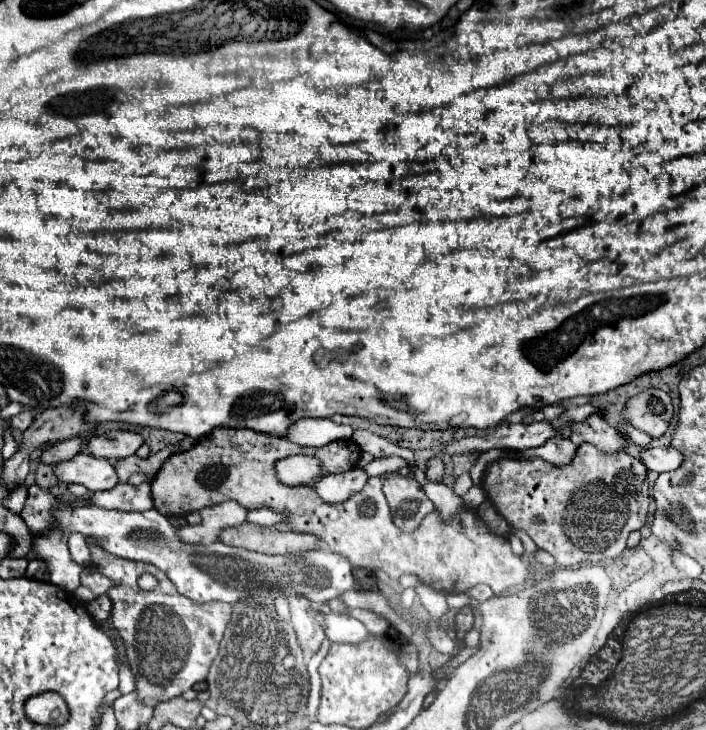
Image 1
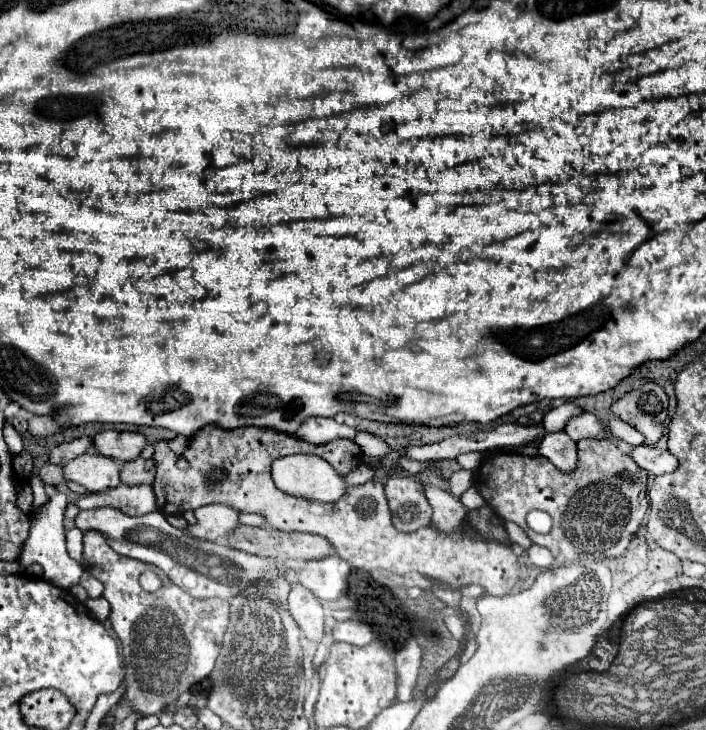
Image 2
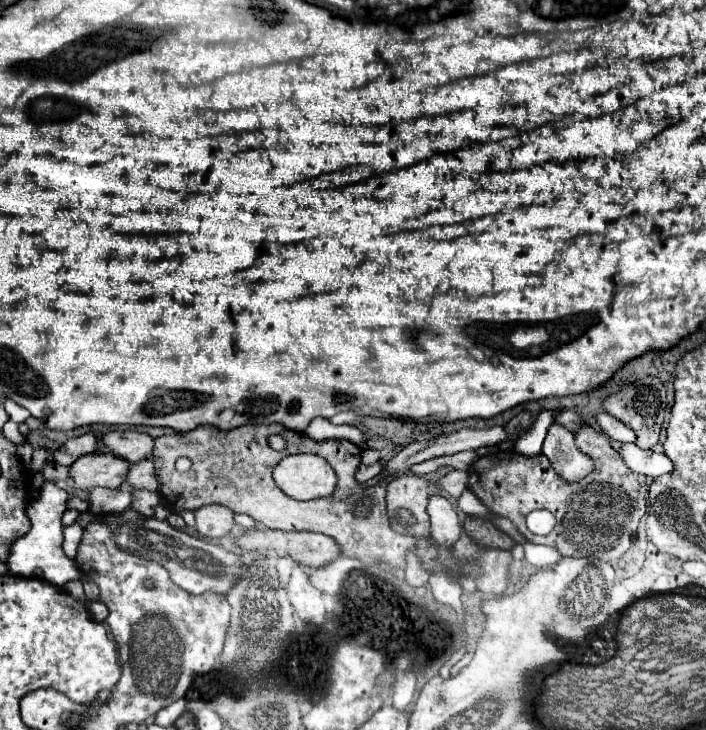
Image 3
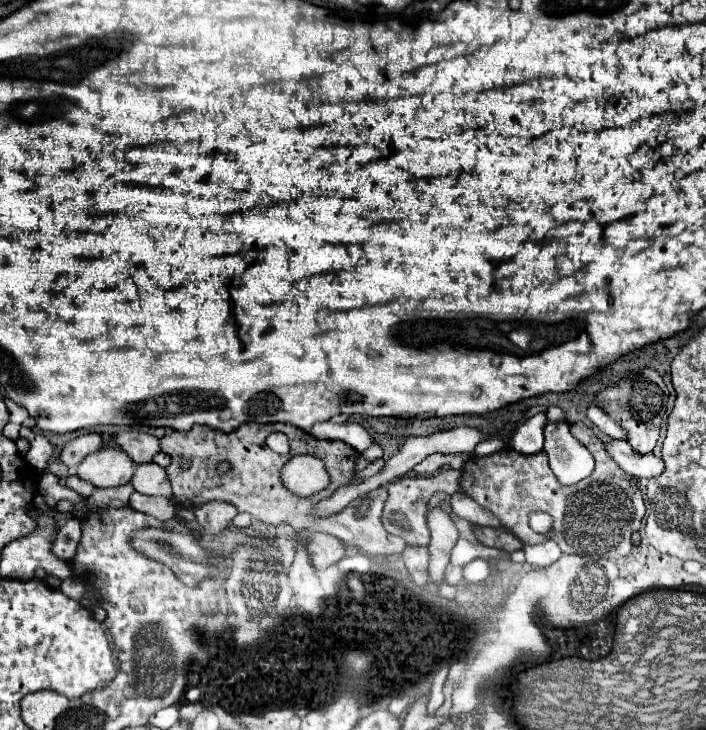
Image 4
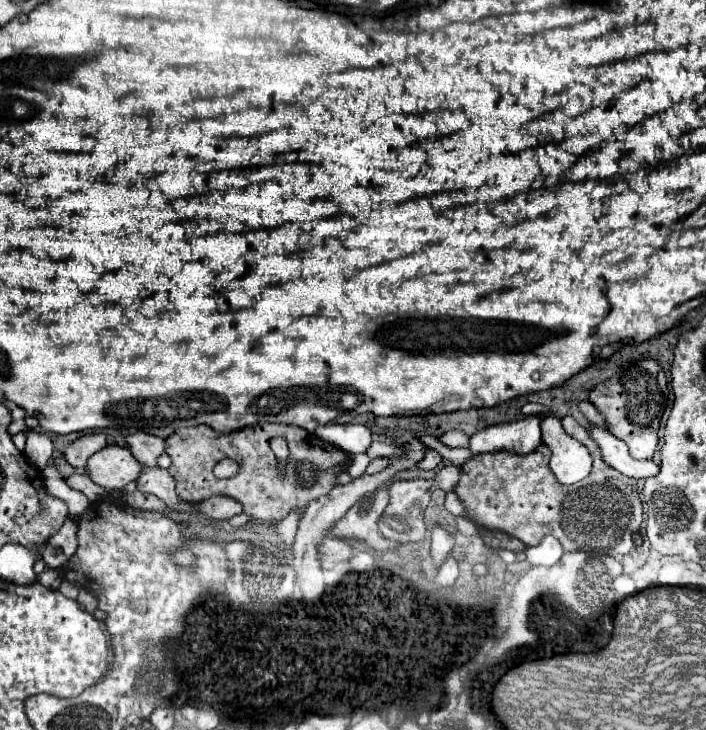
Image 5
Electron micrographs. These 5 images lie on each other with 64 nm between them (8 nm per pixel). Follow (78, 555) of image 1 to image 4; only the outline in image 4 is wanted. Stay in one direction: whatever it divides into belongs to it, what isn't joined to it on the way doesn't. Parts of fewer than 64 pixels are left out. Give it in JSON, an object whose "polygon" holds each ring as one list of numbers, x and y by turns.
{"polygon":[[70,518,64,526,58,528,52,544,52,554,62,560,72,560,78,548,78,540,80,540,80,522,76,518]]}

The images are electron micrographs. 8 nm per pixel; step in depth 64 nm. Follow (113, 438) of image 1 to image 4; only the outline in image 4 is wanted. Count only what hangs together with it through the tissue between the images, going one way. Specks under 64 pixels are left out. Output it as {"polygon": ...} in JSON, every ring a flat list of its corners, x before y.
{"polygon":[[118,432,116,442,136,464,152,462,154,456,160,452,160,440,144,432]]}

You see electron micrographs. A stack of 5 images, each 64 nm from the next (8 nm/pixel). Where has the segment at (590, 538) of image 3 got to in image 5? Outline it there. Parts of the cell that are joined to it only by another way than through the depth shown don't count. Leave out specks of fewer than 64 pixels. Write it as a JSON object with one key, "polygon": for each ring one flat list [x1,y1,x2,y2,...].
{"polygon":[[564,416,560,422,566,434,584,444,594,458,592,472,582,482,572,486,560,484,548,466,548,446,540,444,534,452,524,456,512,452,472,456,462,466,462,476,454,492,476,526,516,536,526,546,534,546,546,534,552,534,560,540,564,550,592,550,608,556,624,556,634,548,632,534,642,524,642,502,636,492,636,480,606,466,598,446,572,416]]}

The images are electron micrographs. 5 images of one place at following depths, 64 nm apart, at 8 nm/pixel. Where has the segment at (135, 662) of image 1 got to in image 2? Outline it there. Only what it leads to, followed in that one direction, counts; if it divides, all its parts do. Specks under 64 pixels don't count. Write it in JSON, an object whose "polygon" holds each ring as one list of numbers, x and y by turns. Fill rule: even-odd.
{"polygon":[[84,532,84,554,80,564,104,584,102,598,110,602,108,620,126,654,124,700,134,714,158,714,162,708,174,704,180,694,188,692,192,684,210,676,230,622,230,604,226,600,192,598,174,586,160,568,110,550,100,532],[144,570,152,570,160,576,160,590,142,590,138,578]]}

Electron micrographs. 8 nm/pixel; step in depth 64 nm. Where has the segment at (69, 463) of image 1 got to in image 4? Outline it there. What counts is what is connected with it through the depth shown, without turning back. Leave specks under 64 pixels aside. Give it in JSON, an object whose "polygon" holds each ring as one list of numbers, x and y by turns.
{"polygon":[[102,448,88,454,78,466,76,474,82,480,92,482,96,488,114,488,128,484,136,470,136,462,124,454,120,448]]}

